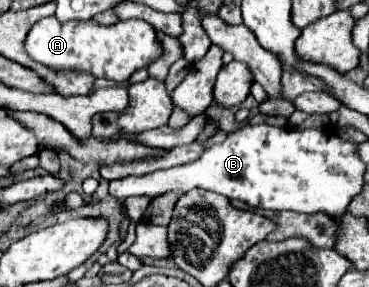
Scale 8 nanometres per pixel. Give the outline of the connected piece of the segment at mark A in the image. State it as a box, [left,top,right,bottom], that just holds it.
[26,16,162,84]

